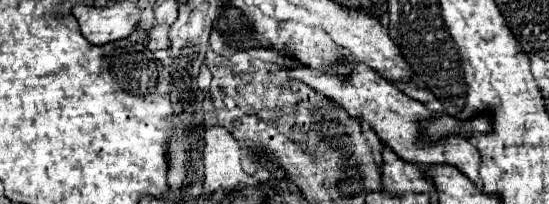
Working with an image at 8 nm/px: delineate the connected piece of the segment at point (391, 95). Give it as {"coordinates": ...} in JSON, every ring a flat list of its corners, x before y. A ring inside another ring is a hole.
{"coordinates":[[288,59,290,65,286,73,290,79,298,79,322,93,336,105,340,105,350,117,358,121,366,121,378,139,388,145,398,157,416,165,438,165,448,163,458,167,472,183,480,181,480,153,470,139,448,139,448,143,440,143,440,147,416,147,412,139,416,139,416,119,424,119,424,115,432,115,420,101,410,99,402,91,398,91,390,81,386,81,380,73,370,69,364,63,340,63,342,67,350,67,348,75,340,75,334,69,312,69,302,65,298,59]]}

